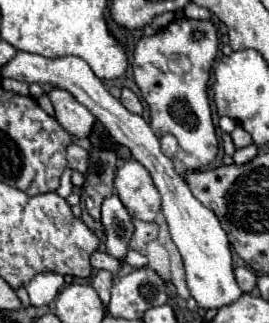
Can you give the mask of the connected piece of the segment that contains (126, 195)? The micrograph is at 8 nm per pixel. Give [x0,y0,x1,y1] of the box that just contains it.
[116,160,160,222]

